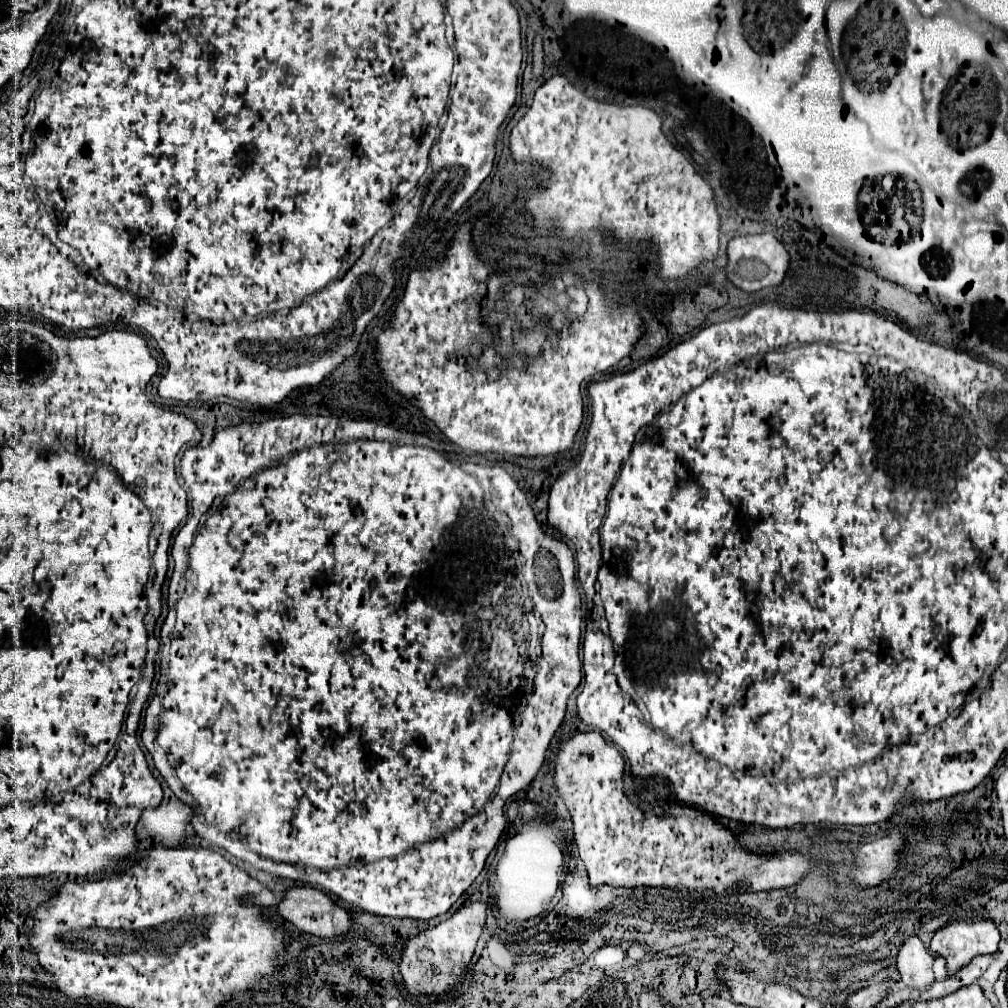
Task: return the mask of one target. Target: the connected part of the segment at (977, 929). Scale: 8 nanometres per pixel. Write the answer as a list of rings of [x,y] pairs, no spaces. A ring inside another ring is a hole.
[[[969,915],[967,919],[959,919],[941,927],[933,935],[929,949],[935,955],[945,957],[947,971],[955,973],[975,955],[995,953],[999,949],[999,939],[999,929],[991,919]]]

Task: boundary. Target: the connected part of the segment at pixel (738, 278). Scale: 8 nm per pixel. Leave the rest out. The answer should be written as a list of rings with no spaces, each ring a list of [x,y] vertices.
[[[747,235],[747,237],[735,237],[729,241],[729,265],[727,265],[727,277],[733,285],[737,285],[743,291],[759,291],[763,287],[781,285],[787,271],[789,271],[789,253],[785,251],[783,243],[777,241],[773,235]]]

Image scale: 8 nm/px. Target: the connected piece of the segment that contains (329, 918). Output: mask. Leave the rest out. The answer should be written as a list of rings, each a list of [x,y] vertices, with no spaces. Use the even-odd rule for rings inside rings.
[[[289,887],[277,913],[305,933],[335,937],[349,931],[349,915],[323,891],[313,887]]]

